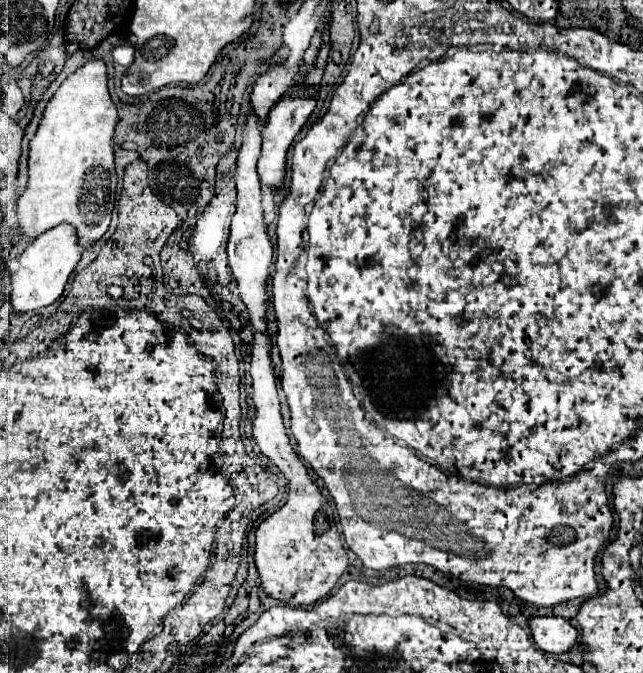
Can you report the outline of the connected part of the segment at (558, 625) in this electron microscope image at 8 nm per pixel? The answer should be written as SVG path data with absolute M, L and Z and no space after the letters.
M533 617L529 625L537 647L547 653L561 655L581 645L577 629L563 617Z

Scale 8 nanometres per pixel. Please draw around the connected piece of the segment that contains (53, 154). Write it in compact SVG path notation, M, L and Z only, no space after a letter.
M95 57L61 83L31 139L29 183L17 205L17 223L25 235L37 237L59 223L71 223L81 241L89 243L107 231L117 201L115 127L117 107L107 89L107 65Z

